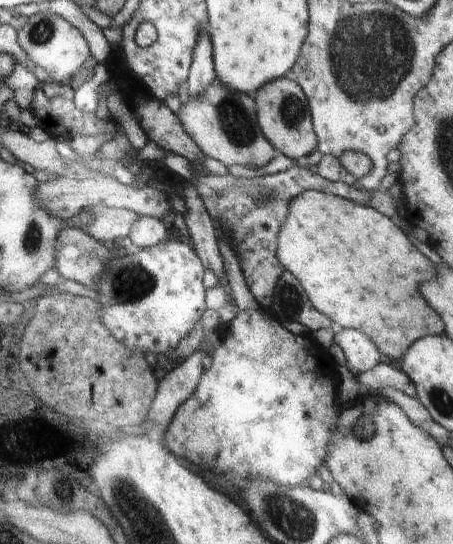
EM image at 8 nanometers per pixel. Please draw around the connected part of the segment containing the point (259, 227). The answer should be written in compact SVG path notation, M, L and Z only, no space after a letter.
M167 155L165 165L185 181L195 183L195 191L201 193L201 199L210 217L221 219L221 223L227 225L227 231L235 241L234 251L241 265L245 283L253 295L254 303L266 311L271 306L273 291L283 273L283 267L275 257L275 235L283 227L283 219L287 215L287 207L291 205L291 201L305 191L314 190L343 197L355 203L364 201L369 205L374 194L357 189L343 181L327 181L318 173L311 173L303 167L291 167L281 173L255 175L249 179L249 177L234 177L231 174L204 175L199 173L185 157L177 157L177 155Z

